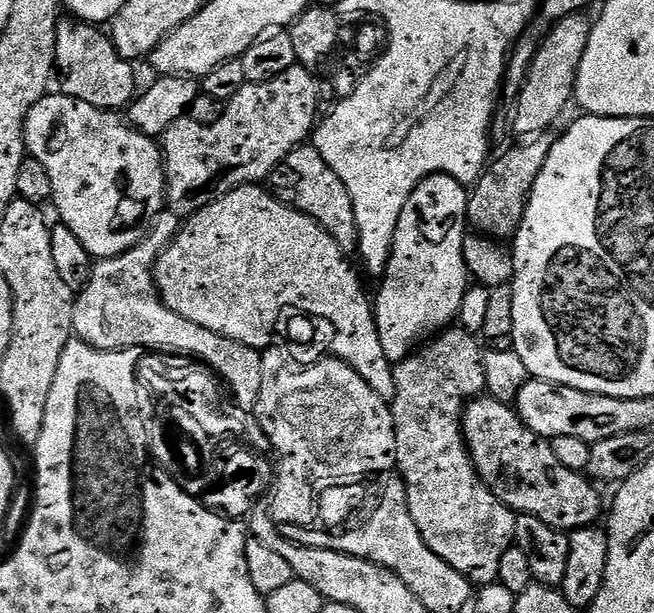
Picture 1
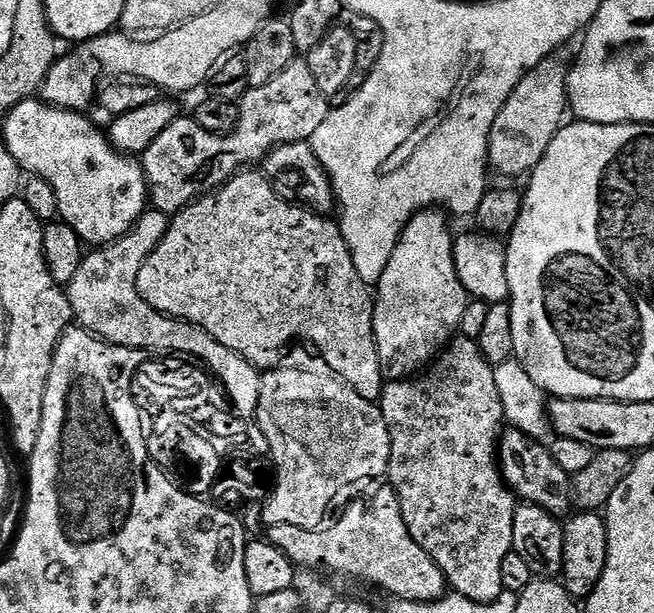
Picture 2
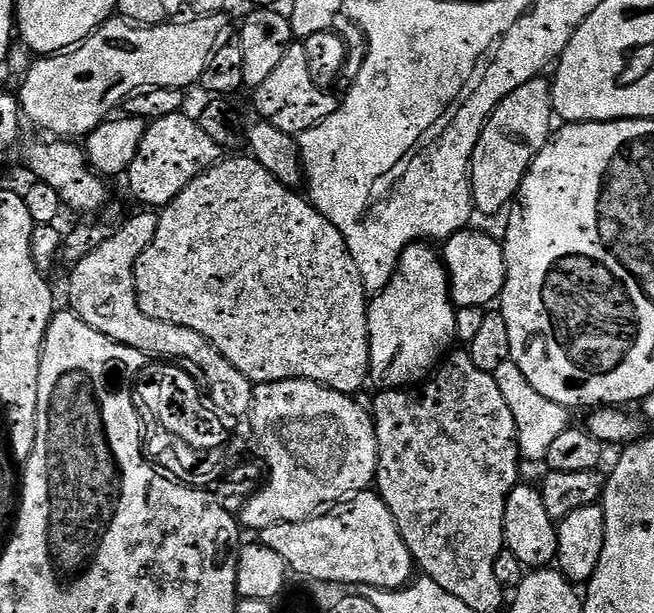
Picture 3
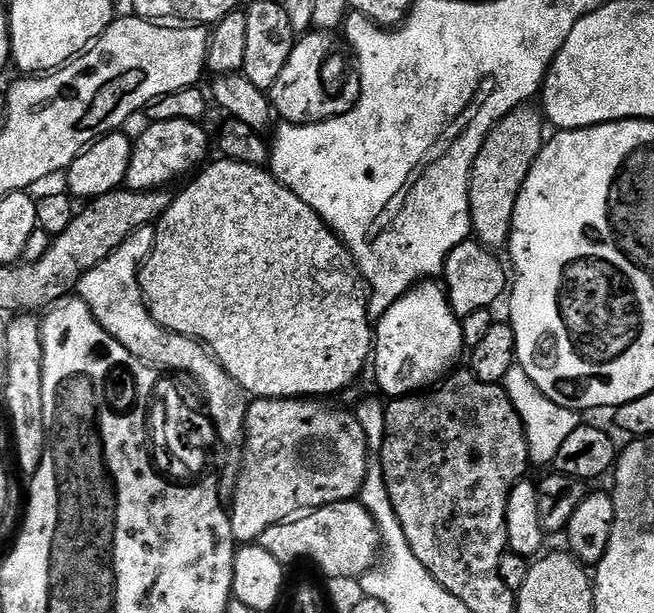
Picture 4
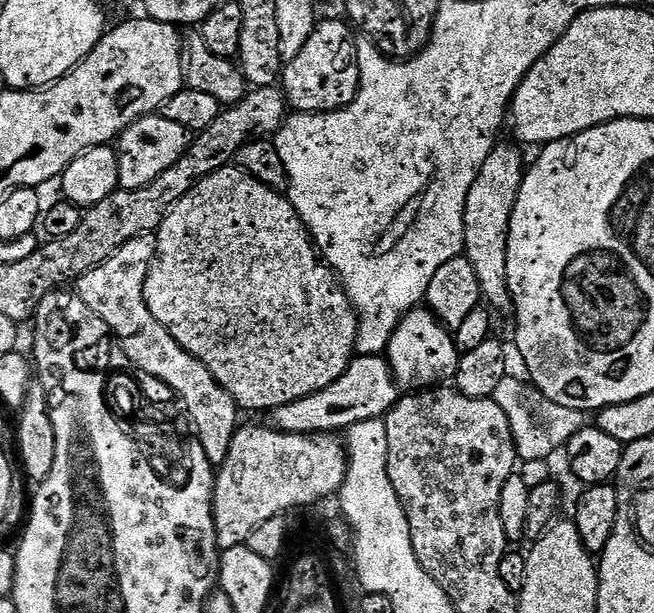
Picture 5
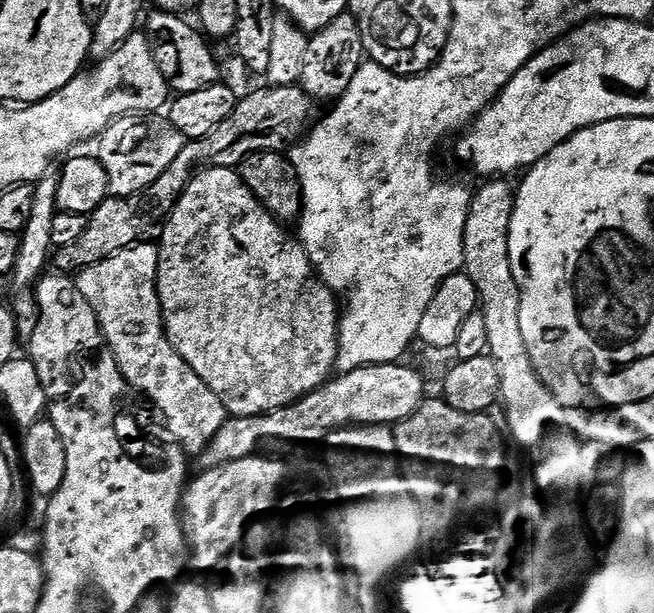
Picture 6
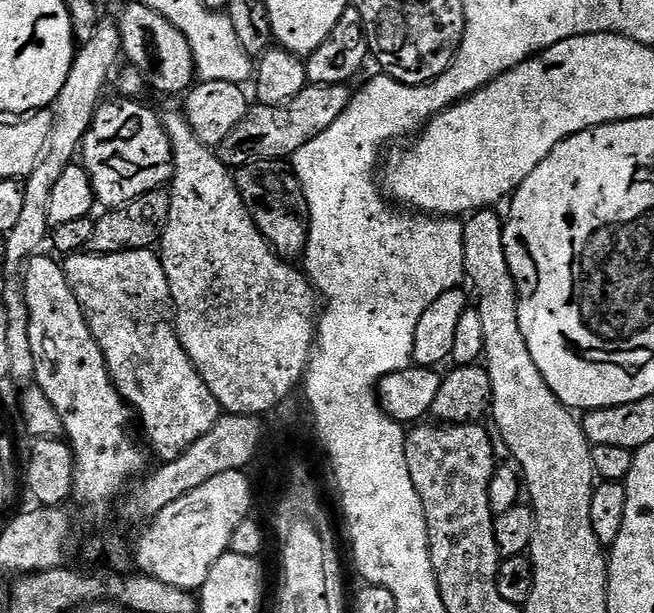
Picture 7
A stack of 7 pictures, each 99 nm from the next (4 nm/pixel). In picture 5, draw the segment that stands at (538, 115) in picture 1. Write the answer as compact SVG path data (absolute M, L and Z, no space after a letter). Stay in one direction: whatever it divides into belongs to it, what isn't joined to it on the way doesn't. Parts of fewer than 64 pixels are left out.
M497 143L486 158L486 162L482 162L482 170L478 170L478 178L474 178L474 186L470 186L470 194L466 194L463 255L467 256L470 266L474 266L474 274L478 274L480 295L489 305L504 303L507 305L510 300L508 290L510 218L514 214L514 206L518 202L518 190L522 186L526 171L526 160L524 164L524 156L519 152L521 149L515 143L512 144Z

